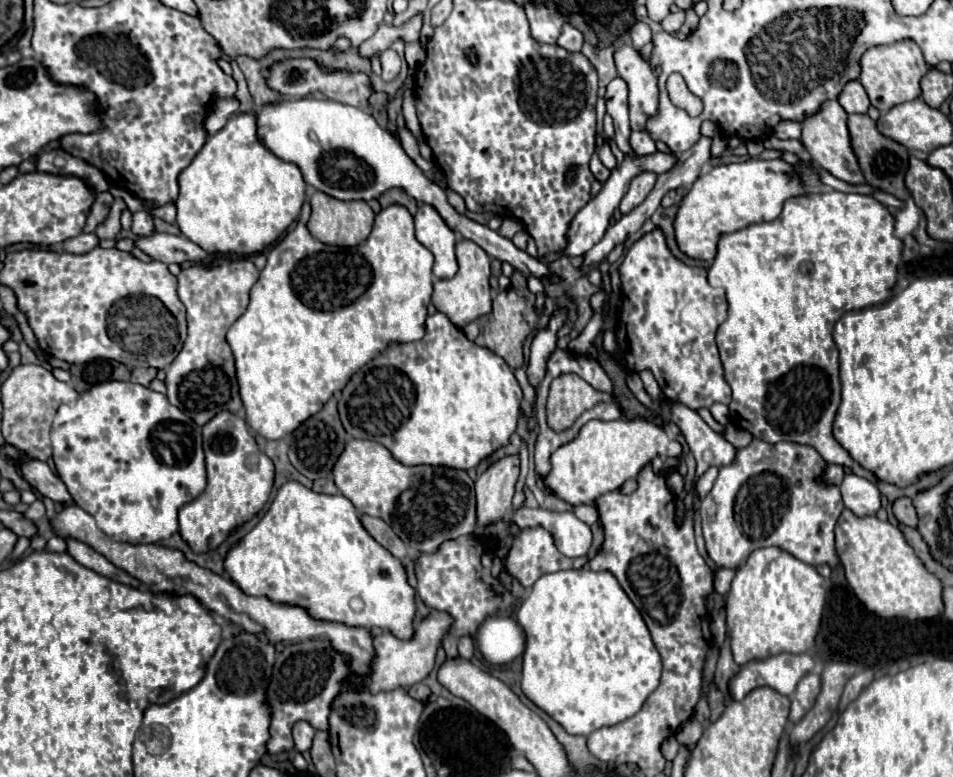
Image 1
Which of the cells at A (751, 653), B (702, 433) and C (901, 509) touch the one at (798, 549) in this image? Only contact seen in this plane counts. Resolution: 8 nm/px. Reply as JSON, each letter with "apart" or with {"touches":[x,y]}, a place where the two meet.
{"A":{"touches":[780,549]},"B":{"touches":[732,462]},"C":"apart"}

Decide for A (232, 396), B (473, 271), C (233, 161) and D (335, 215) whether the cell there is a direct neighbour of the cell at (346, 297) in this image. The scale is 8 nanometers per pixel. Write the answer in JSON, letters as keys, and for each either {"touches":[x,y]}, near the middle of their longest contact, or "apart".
{"A":{"touches":[230,346]},"B":{"touches":[431,290]},"C":{"touches":[300,209]},"D":{"touches":[330,244]}}

